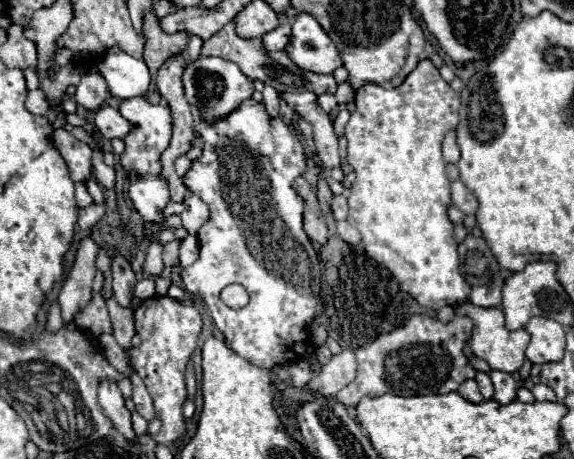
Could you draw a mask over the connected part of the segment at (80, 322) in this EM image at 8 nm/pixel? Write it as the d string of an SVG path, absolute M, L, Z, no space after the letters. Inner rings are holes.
M101 274L99 276L99 294L93 294L89 306L77 314L75 318L75 324L81 328L81 330L87 330L87 332L93 332L97 336L101 334L111 334L113 328L111 328L111 320L109 320L109 314L107 314L107 306L105 306L105 298L101 296L101 288L103 288L103 280L105 276Z

